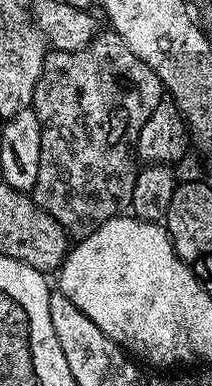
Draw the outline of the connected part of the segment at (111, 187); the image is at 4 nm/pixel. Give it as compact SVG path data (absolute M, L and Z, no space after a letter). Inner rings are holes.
M98 31L96 38L83 50L75 50L74 52L53 50L46 55L43 62L43 70L39 74L39 82L35 86L35 94L33 95L33 103L31 105L34 114L39 118L39 126L41 127L39 178L35 182L31 195L37 206L42 208L47 214L51 214L51 218L59 221L70 237L89 236L95 230L99 230L99 226L103 226L103 222L107 222L113 216L122 215L130 207L132 190L135 187L136 176L139 171L139 161L136 154L139 130L143 130L143 126L147 123L147 118L151 118L151 113L155 111L155 106L159 106L162 98L161 80L155 74L155 70L151 70L151 66L147 66L147 62L143 62L143 58L135 58L135 54L131 51L131 46L127 46L127 42L123 42L123 38L119 38L119 34L115 31Z

